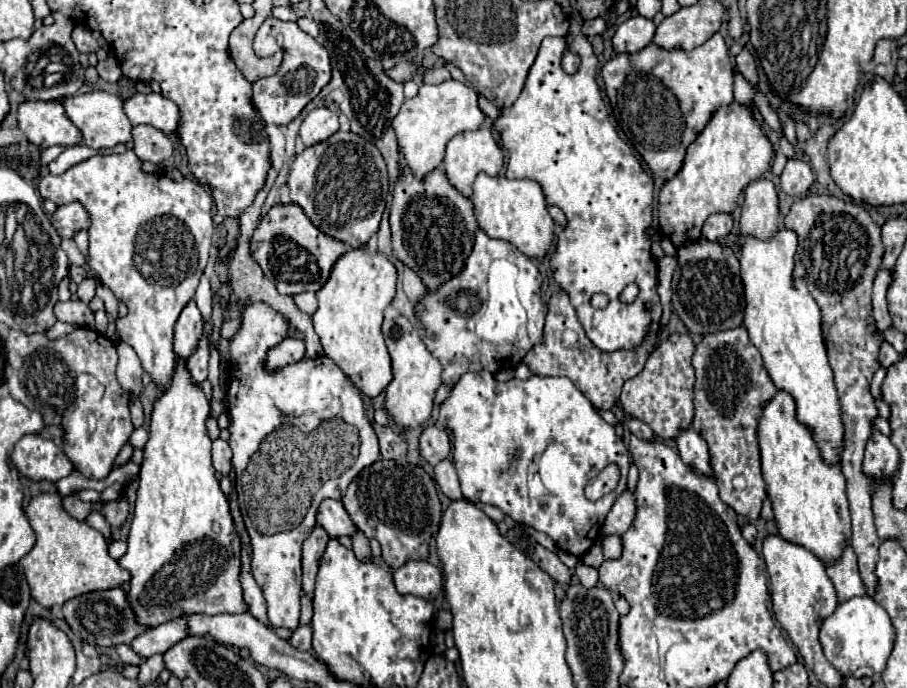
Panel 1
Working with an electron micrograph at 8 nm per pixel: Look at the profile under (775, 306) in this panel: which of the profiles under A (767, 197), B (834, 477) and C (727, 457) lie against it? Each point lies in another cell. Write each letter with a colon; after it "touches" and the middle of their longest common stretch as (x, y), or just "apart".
A: touches (759, 237)
B: touches (807, 426)
C: touches (760, 355)

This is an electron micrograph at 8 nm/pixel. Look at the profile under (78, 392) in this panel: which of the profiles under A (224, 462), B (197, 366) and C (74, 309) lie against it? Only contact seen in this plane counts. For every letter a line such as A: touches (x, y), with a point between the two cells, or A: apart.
A: apart
B: apart
C: touches (87, 327)

